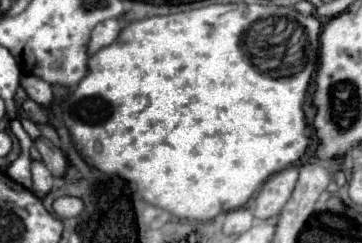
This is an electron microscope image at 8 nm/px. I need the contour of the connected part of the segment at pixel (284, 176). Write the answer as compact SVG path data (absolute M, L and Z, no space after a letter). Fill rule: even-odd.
M294 166L270 176L270 180L264 182L262 190L254 198L256 200L256 218L260 218L260 220L276 218L282 212L284 204L288 202L296 180L298 180L298 170Z

